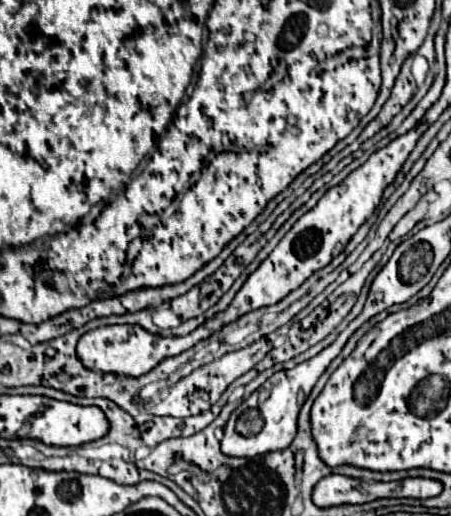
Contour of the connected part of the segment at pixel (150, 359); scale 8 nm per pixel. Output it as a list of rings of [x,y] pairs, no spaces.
[[[227,311],[215,315],[211,321],[203,323],[195,331],[191,331],[187,335],[181,335],[181,337],[161,337],[161,335],[145,331],[139,325],[105,325],[105,327],[97,327],[93,331],[87,331],[81,337],[81,341],[77,345],[77,353],[79,353],[79,357],[81,357],[81,361],[83,361],[83,365],[87,369],[103,371],[103,373],[119,373],[119,375],[139,377],[139,375],[149,373],[165,357],[179,355],[185,349],[191,349],[201,339],[207,339],[209,335],[213,335],[217,329],[221,329],[225,325],[225,321],[227,321],[225,315],[227,315]]]

